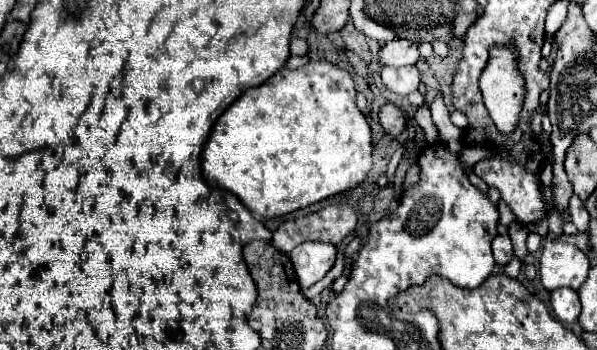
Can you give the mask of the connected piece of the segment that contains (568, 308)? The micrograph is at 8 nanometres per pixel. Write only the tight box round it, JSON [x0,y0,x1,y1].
[551,287,581,323]

